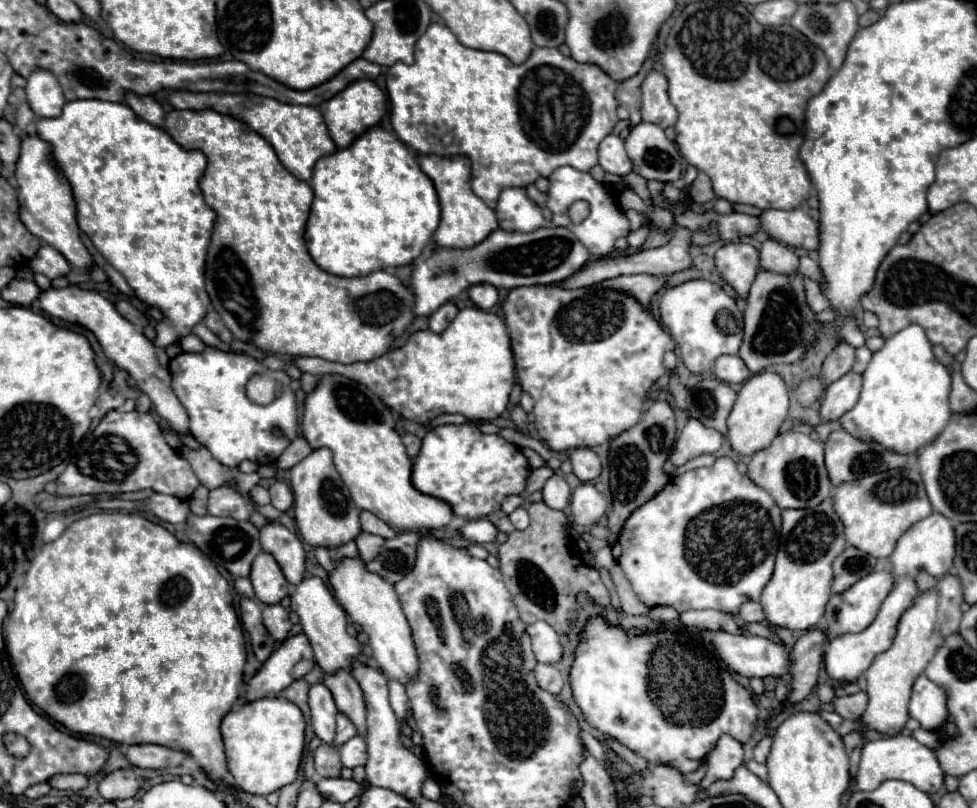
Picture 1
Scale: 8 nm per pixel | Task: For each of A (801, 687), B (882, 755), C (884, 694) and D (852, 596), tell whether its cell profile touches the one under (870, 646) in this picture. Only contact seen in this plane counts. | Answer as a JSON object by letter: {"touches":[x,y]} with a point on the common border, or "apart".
{"A":{"touches":[825,652]},"B":"apart","C":{"touches":[894,635]},"D":{"touches":[878,609]}}

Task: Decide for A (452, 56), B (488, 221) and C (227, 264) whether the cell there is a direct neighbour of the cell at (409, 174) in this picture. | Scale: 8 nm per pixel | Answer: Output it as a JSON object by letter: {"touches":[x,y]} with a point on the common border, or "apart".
{"A":{"touches":[404,142]},"B":{"touches":[435,193]},"C":{"touches":[312,257]}}

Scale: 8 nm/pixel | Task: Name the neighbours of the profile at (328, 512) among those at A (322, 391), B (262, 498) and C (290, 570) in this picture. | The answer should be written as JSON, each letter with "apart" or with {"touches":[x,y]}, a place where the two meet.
{"A":{"touches":[340,475]},"B":"apart","C":{"touches":[301,538]}}

